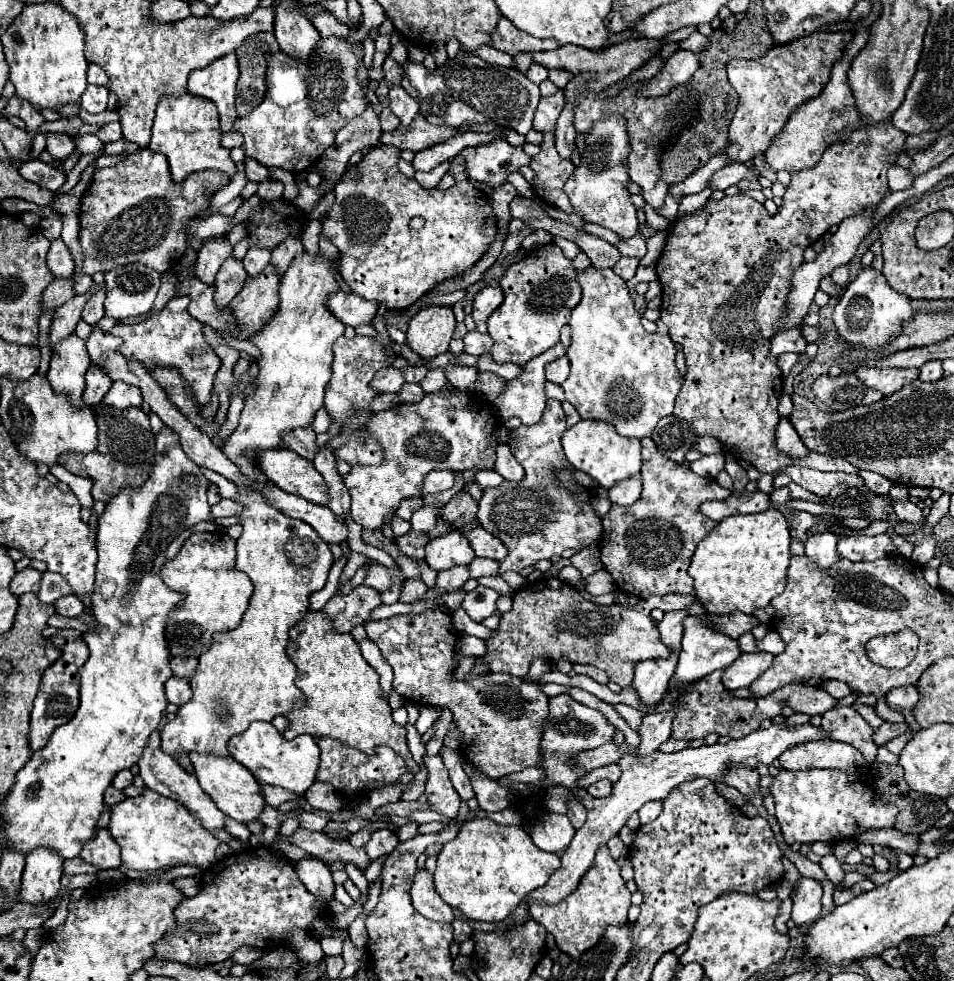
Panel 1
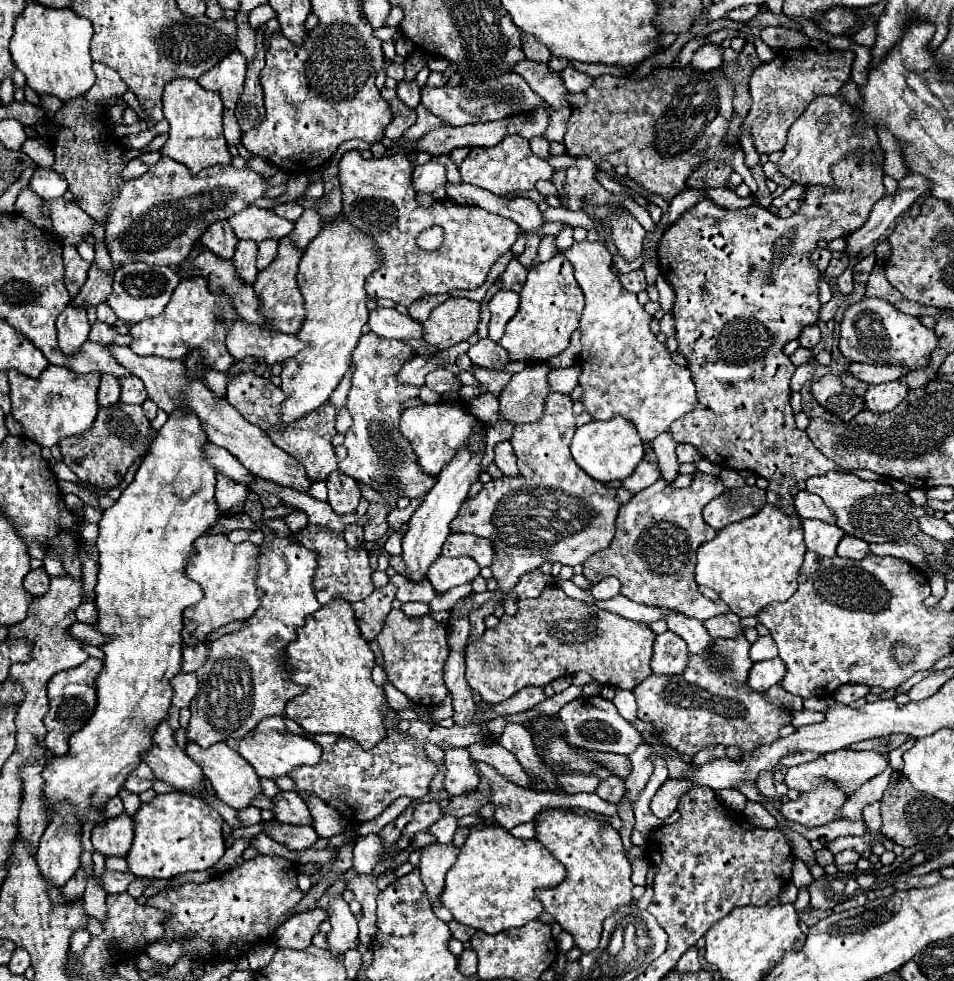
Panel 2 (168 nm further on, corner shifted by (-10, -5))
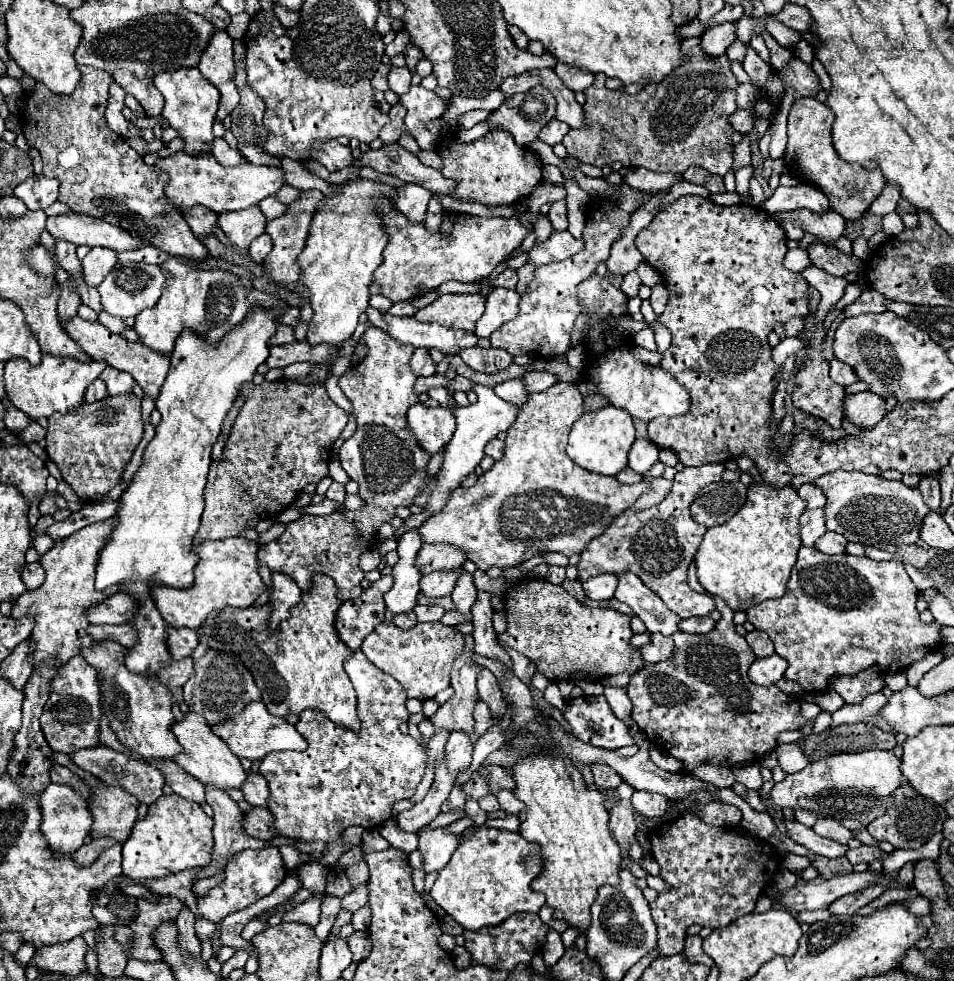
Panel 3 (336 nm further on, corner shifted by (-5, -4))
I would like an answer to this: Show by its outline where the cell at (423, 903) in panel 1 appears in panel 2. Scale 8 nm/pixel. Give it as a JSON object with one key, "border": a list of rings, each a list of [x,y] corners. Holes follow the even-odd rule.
{"border":[[[432,843],[432,845],[426,845],[422,849],[418,869],[420,869],[420,877],[422,877],[422,883],[426,887],[430,903],[440,901],[442,891],[444,891],[446,871],[454,865],[456,855],[458,855],[458,847],[454,847],[452,843],[450,845]]]}

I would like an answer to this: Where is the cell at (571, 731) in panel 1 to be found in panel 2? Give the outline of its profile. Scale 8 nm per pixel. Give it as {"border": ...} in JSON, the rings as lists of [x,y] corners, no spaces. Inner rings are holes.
{"border":[[[578,697],[570,703],[566,703],[560,709],[558,717],[566,727],[566,743],[576,749],[630,755],[640,743],[644,743],[640,733],[618,713],[614,703],[606,701],[602,697]]]}

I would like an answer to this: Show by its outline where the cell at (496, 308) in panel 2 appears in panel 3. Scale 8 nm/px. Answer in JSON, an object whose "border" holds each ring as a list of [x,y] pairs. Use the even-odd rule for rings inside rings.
{"border":[[[493,288],[487,296],[485,314],[475,324],[475,334],[489,338],[503,322],[513,320],[519,314],[519,296],[515,290]]]}

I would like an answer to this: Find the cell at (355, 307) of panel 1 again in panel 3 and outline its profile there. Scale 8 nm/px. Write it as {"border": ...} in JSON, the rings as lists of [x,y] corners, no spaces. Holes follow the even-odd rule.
{"border":[[[385,316],[385,322],[389,324],[387,334],[397,342],[411,344],[415,348],[437,348],[443,354],[459,354],[463,348],[473,348],[479,342],[471,332],[441,324],[423,324],[413,316]]]}

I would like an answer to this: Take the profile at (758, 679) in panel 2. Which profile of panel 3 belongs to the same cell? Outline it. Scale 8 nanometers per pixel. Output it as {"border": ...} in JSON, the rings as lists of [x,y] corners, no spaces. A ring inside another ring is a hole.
{"border":[[[773,654],[767,658],[757,658],[749,668],[749,676],[755,684],[771,686],[783,678],[785,670],[787,670],[787,662],[781,656]]]}

